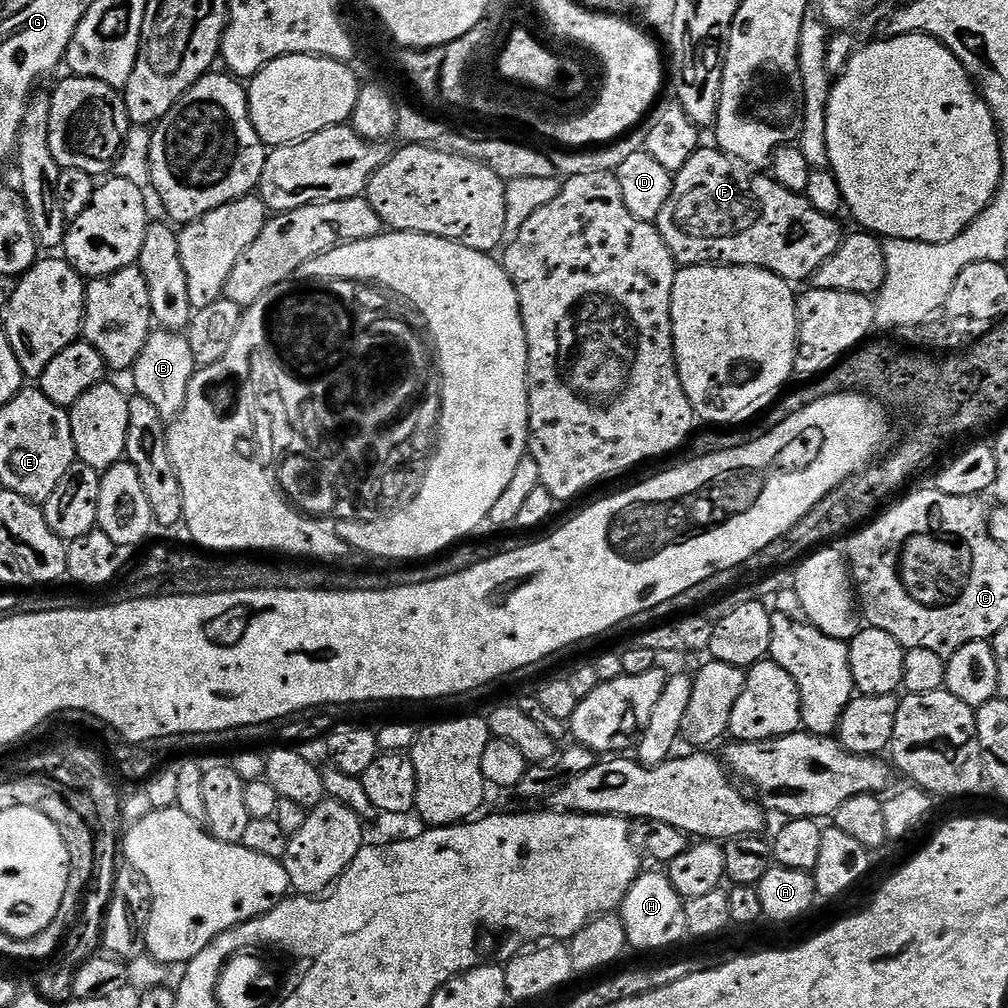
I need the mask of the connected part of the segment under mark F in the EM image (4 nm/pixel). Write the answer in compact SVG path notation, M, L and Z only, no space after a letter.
M711 147L697 148L690 162L686 162L686 166L675 173L670 198L666 198L666 206L662 206L662 214L658 214L654 222L677 265L750 266L778 274L789 282L811 281L818 266L822 266L822 262L826 262L834 250L838 250L842 239L841 221L835 216L822 214L822 210L814 210L807 196L786 190L786 186L772 179L771 175L753 174L733 156L727 156L719 147Z

